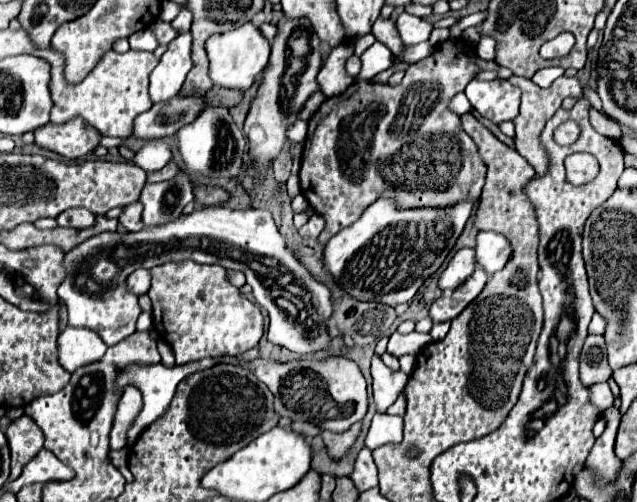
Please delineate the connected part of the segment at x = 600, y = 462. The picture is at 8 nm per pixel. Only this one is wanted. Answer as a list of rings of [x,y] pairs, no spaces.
[[[611,406],[603,412],[603,417],[607,425],[601,437],[595,441],[591,455],[587,457],[587,467],[595,469],[603,481],[615,481],[619,463],[621,463],[621,459],[617,459],[613,453],[614,440],[619,428],[619,409]]]

